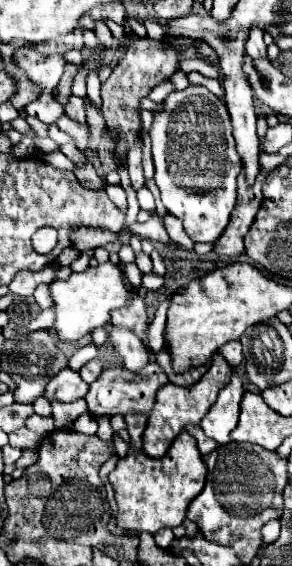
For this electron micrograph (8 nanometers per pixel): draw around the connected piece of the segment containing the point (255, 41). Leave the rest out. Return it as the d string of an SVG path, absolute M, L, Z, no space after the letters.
M250 29L248 31L248 41L246 41L246 53L250 57L266 57L266 43L262 39L264 31L262 29Z

